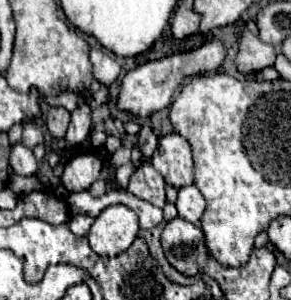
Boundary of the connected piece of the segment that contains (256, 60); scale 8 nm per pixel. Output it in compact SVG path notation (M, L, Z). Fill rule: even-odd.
M247 21L241 41L239 41L239 51L237 51L237 59L235 65L239 69L239 73L257 73L265 67L271 67L275 63L275 47L267 45L259 39L259 31L255 21Z

